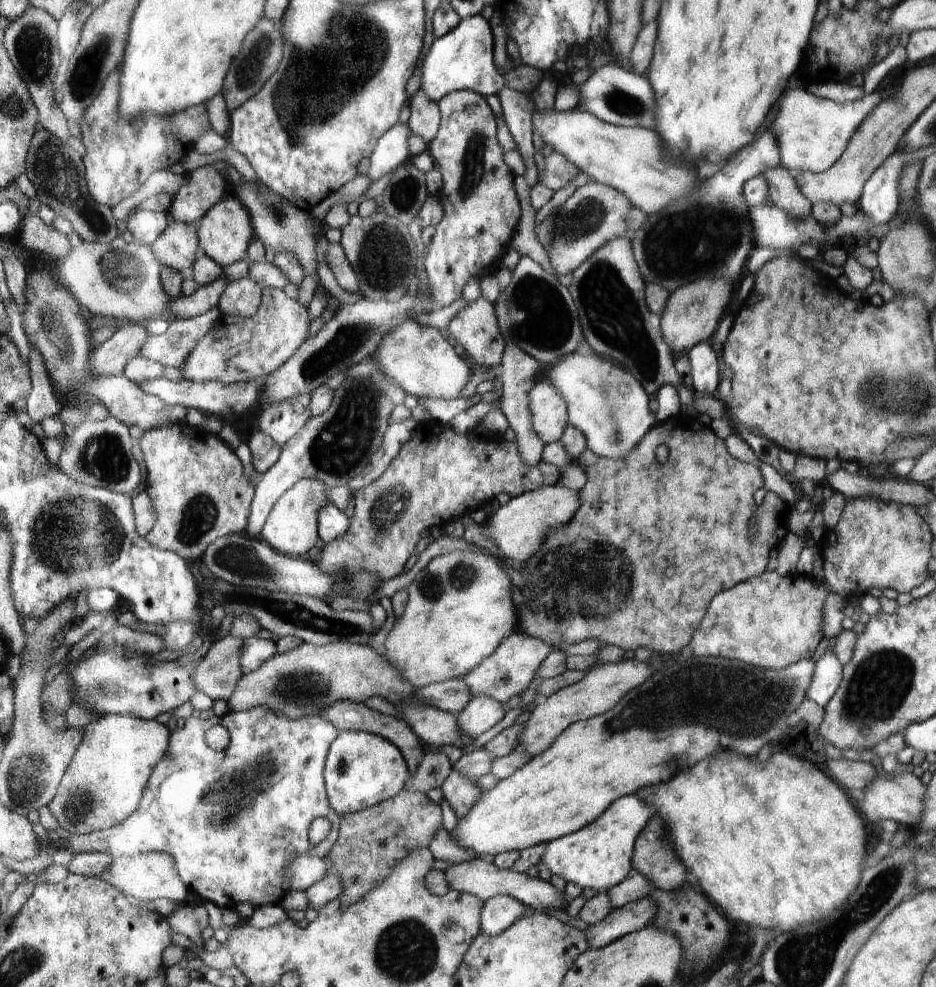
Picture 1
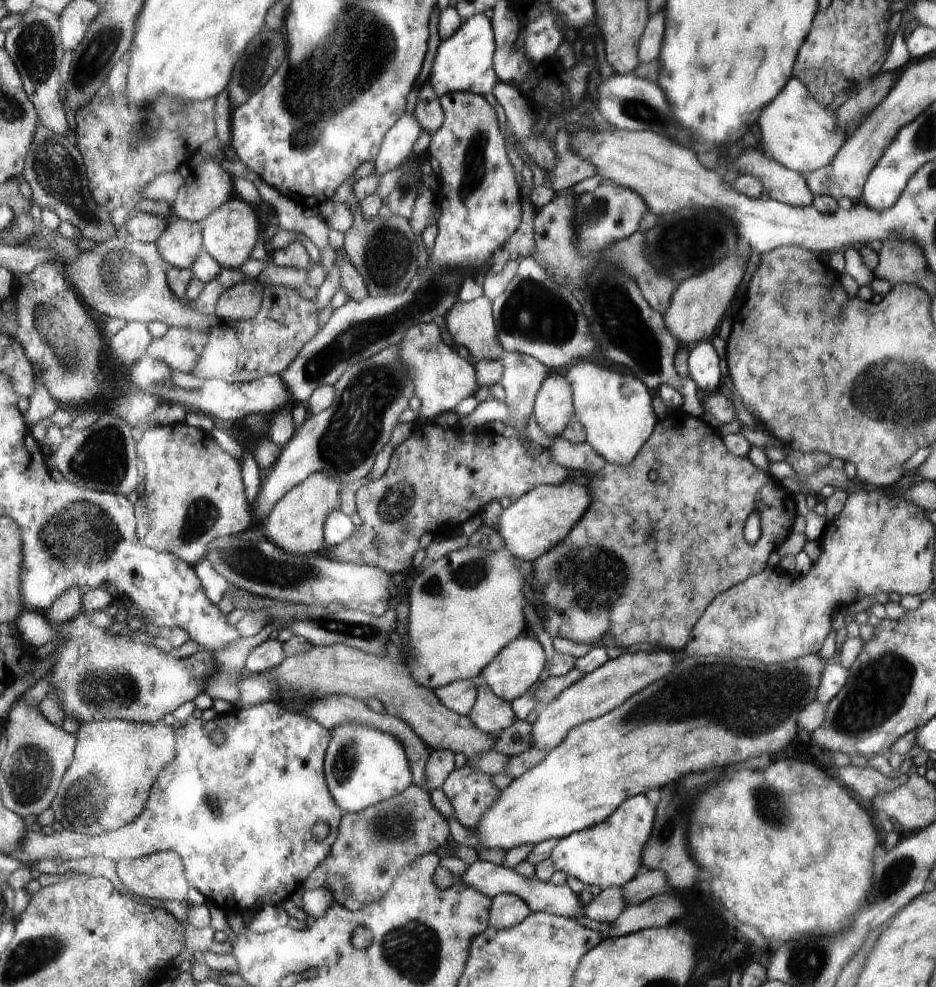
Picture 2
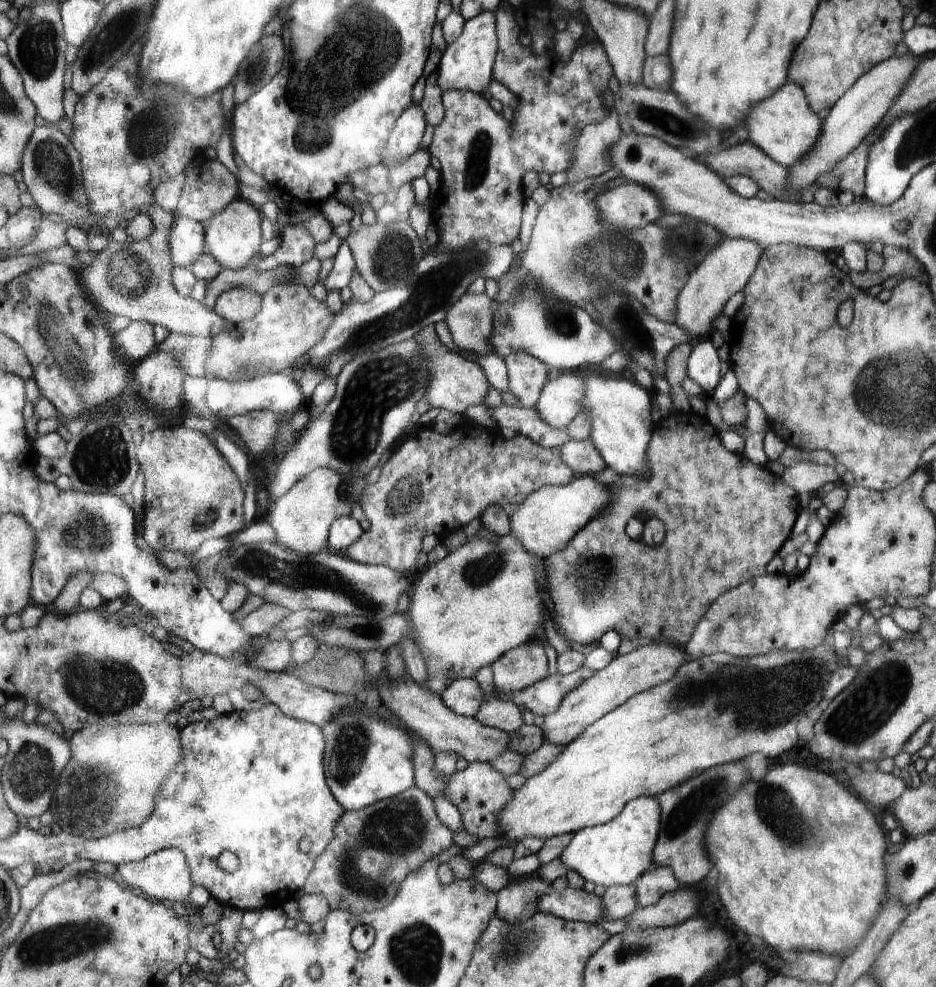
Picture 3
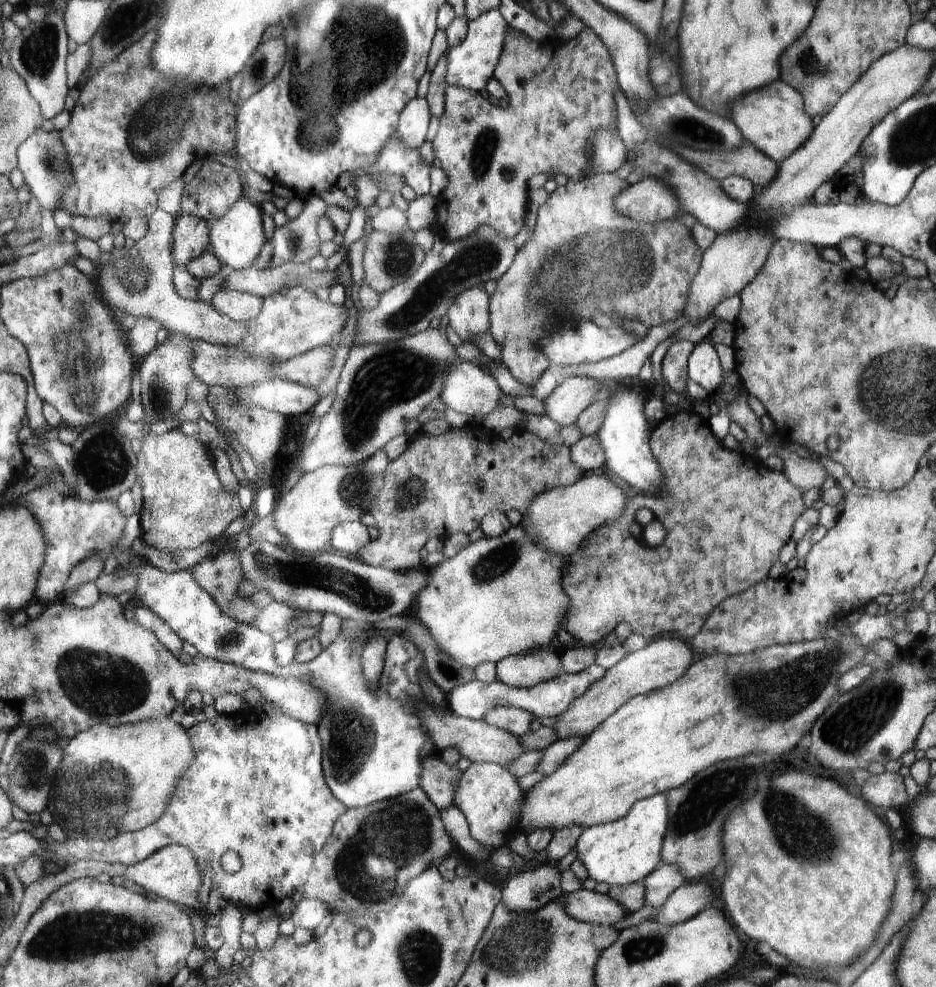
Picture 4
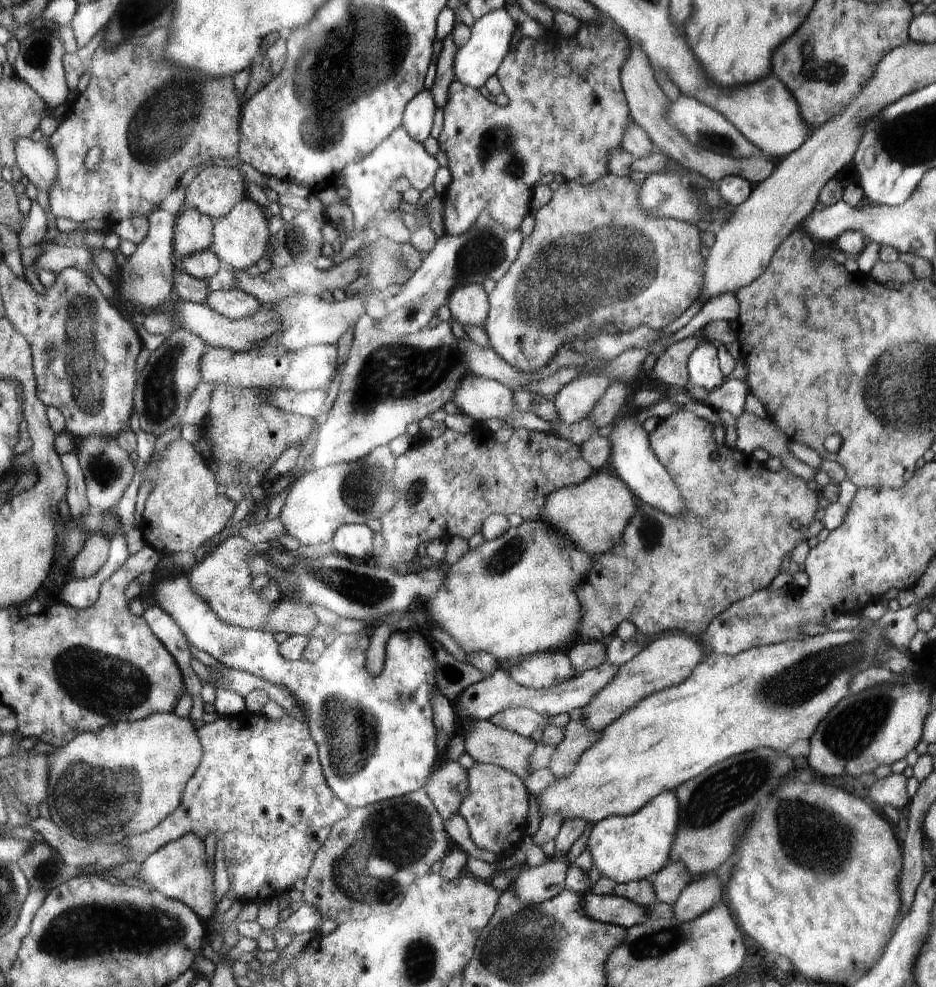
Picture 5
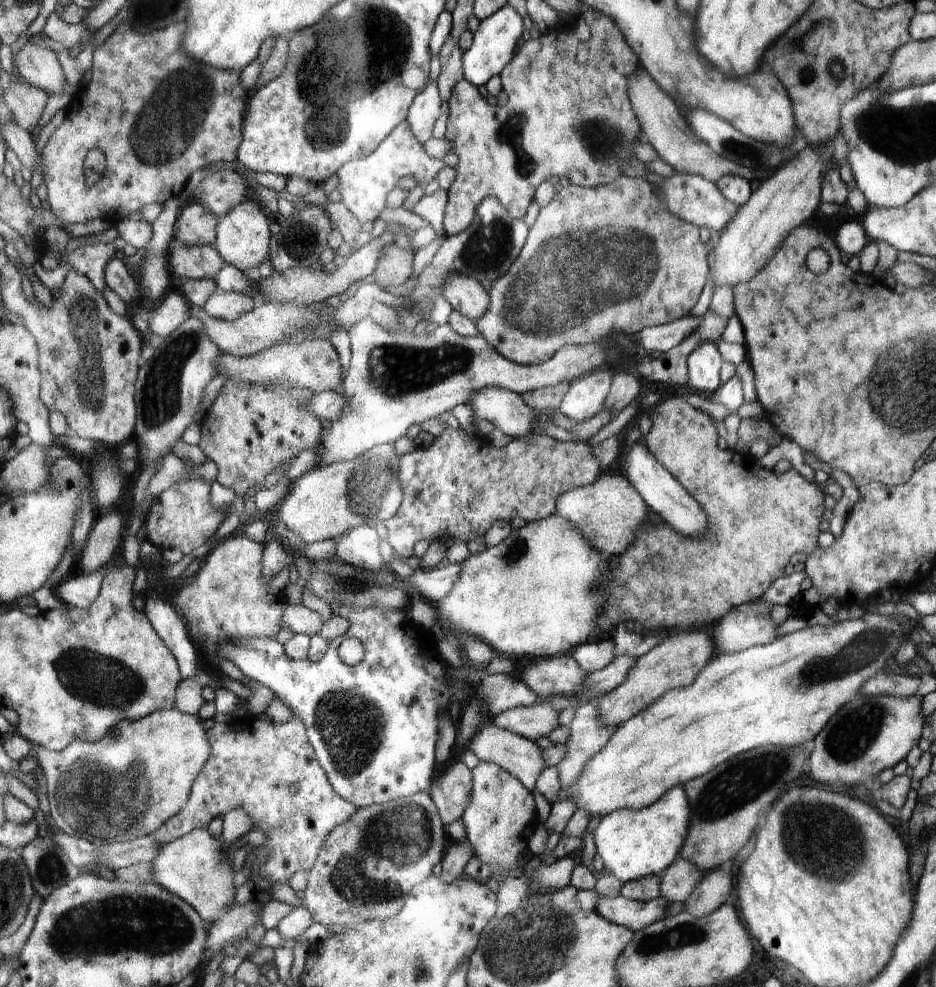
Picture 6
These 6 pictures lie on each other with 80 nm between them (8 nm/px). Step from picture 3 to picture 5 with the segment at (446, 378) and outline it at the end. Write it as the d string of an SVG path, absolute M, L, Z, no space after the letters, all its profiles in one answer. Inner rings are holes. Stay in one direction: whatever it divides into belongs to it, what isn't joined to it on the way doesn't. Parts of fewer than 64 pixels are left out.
M470 373L459 383L453 402L461 408L462 414L485 423L488 418L506 420L516 409L512 396L513 390L502 383Z

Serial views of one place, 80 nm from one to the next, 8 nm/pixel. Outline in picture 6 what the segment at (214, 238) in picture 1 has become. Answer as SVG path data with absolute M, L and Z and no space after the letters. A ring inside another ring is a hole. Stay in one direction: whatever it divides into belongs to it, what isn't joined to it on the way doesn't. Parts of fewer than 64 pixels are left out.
M246 198L236 208L233 208L227 215L219 218L217 226L217 240L214 248L226 259L227 263L239 268L242 272L260 266L268 258L271 252L270 228L268 228L268 218L262 214L260 206L256 201L252 202Z

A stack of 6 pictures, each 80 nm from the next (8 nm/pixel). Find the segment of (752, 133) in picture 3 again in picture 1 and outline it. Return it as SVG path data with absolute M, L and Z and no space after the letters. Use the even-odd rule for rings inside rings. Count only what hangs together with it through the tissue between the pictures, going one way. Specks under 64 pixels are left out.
M806 87L788 90L780 100L778 112L772 120L772 134L778 142L782 167L812 173L828 170L838 162L852 136L858 132L858 126L866 122L866 118L872 114L872 110L878 108L880 102L881 97L876 92L860 100L834 102L814 96Z

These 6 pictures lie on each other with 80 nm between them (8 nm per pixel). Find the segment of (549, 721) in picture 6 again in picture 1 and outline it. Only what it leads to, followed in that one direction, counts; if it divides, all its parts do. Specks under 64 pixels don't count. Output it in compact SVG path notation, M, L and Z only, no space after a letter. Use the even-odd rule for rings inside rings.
M476 696L456 718L462 734L472 741L498 724L506 714L504 703L500 704L488 696Z

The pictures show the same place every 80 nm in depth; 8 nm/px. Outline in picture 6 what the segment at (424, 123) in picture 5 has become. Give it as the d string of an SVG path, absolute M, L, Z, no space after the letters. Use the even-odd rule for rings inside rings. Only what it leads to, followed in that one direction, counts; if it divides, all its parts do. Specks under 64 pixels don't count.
M430 81L420 94L414 97L409 106L406 121L412 127L413 134L423 143L432 137L432 129L441 115L442 99L437 87L437 81Z

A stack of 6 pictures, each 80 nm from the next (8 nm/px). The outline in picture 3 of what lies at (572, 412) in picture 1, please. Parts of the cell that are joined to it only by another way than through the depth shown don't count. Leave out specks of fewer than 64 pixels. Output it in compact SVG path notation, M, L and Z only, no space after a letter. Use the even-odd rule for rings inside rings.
M590 376L585 378L587 382L587 394L585 395L584 410L588 409L593 416L593 425L590 438L598 452L603 456L608 467L615 470L618 475L629 475L630 477L648 477L649 458L647 449L652 440L652 420L650 420L650 398L646 396L644 388L639 384L628 382L624 378L603 378L601 376Z

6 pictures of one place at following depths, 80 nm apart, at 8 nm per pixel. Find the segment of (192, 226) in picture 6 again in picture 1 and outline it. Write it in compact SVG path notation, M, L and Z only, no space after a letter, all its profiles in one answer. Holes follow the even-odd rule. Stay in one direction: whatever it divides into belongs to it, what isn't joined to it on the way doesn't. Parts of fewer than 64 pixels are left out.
M173 218L151 247L158 262L181 273L193 269L200 249L197 230Z

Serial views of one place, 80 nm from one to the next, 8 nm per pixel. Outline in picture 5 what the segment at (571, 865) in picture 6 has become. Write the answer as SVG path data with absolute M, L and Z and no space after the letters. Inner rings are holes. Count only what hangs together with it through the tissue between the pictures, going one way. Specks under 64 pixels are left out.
M565 857L550 858L543 865L530 867L514 878L512 886L519 899L527 903L541 903L558 896L565 889L565 878L570 865Z

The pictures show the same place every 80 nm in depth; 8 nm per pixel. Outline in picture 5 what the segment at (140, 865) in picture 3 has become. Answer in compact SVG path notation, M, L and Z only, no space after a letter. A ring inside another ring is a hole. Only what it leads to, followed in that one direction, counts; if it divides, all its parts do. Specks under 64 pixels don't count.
M185 834L176 841L169 842L156 852L147 856L141 862L137 878L143 885L150 885L167 897L178 899L191 906L194 912L202 917L203 921L211 923L215 914L215 888L213 887L214 871L206 866L206 851L204 839L195 834Z

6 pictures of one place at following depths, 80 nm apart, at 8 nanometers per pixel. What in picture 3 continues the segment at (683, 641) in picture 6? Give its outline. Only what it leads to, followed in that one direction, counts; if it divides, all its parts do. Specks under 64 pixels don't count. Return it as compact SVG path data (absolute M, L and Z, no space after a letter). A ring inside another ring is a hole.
M668 641L641 646L626 655L617 654L606 668L596 671L589 679L565 695L555 713L544 717L544 724L540 727L545 736L544 743L567 745L574 741L593 722L600 720L618 706L624 705L636 693L669 681L687 659L686 652L682 652Z

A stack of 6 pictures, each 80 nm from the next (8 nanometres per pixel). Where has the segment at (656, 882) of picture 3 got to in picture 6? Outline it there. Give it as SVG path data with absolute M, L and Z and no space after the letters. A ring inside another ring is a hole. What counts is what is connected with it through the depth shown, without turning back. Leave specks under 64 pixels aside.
M679 857L660 874L661 896L668 903L686 902L704 875L694 863Z

